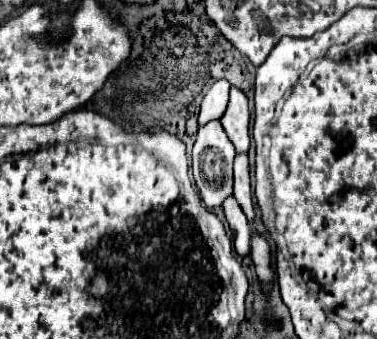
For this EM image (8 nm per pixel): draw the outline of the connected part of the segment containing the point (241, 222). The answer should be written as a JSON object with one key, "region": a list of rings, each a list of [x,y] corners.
{"region":[[[230,195],[222,203],[226,221],[230,225],[230,231],[234,233],[234,249],[238,255],[246,255],[250,251],[250,225],[242,211],[242,207],[236,203],[236,199]]]}

